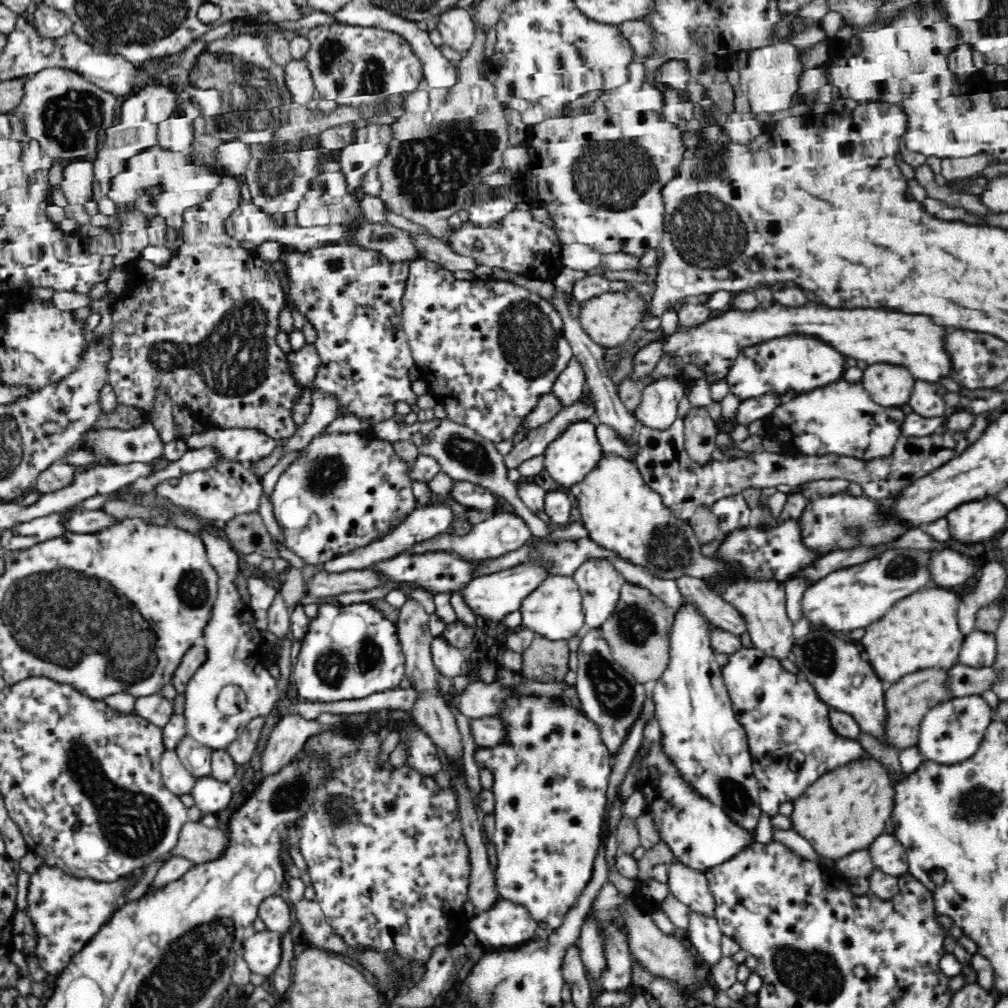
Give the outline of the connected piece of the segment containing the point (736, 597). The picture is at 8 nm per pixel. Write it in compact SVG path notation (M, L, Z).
M734 579L732 583L726 583L725 590L721 592L722 598L742 611L754 646L765 652L766 656L780 662L786 658L792 659L792 650L797 640L792 633L792 620L788 618L788 612L786 612L784 589L785 583L774 580L756 583L747 579L741 579L740 582Z

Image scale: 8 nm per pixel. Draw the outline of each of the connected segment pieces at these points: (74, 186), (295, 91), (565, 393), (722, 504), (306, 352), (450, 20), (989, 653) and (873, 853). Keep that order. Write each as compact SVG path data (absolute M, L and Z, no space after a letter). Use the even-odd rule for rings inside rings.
M71 161L63 168L60 188L68 205L84 206L93 200L93 161Z
M292 57L285 66L285 77L296 106L306 106L307 102L316 97L316 85L305 58Z
M573 356L566 368L559 374L552 391L562 399L565 407L582 396L586 382L586 371L582 367L582 362Z
M740 494L722 498L714 502L709 509L718 521L722 533L729 533L735 528L748 525L748 517L752 511Z
M306 344L302 349L290 352L288 356L291 375L304 389L311 390L320 368L320 355L315 351L314 346Z
M453 9L442 14L436 24L443 42L461 56L472 46L475 40L474 25L467 10Z
M974 629L965 635L958 662L974 667L992 666L998 656L998 637L994 632Z
M884 833L867 850L876 869L887 875L900 877L908 870L907 850L894 834Z

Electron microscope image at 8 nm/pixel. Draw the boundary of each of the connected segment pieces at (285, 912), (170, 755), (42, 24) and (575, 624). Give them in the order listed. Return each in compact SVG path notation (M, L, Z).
M283 893L266 898L262 901L258 916L266 928L277 933L285 933L292 926L292 903Z
M166 750L160 759L161 779L164 786L176 796L191 794L197 781L190 771L180 762L175 750Z
M44 2L38 3L37 7L30 20L40 36L52 39L73 32L72 21L64 12L49 8Z
M553 574L520 601L518 609L521 612L521 625L523 628L535 632L536 635L553 641L569 640L585 630L585 614L582 610L581 600L582 597L573 576Z

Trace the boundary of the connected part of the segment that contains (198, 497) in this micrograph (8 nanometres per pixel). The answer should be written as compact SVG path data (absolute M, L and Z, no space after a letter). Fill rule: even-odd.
M218 459L209 467L181 474L176 486L170 486L168 481L161 482L156 493L170 500L175 508L183 508L201 520L216 524L217 527L223 527L240 514L259 512L264 494L261 480L245 464L228 459Z

